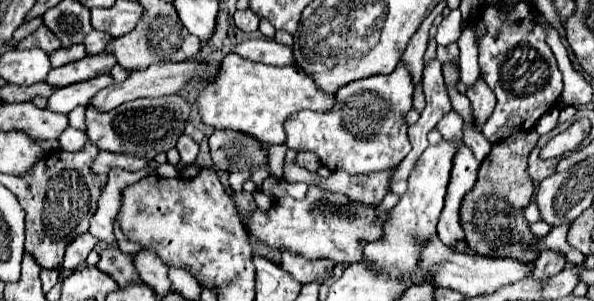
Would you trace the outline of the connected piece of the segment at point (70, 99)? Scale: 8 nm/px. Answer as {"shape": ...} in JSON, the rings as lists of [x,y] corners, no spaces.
{"shape":[[[102,74],[102,76],[96,76],[94,80],[86,80],[86,82],[80,82],[80,84],[70,84],[66,88],[58,88],[48,98],[46,110],[58,112],[58,114],[68,114],[76,106],[86,106],[90,96],[94,96],[94,92],[110,86],[112,82],[114,80],[112,80],[110,74]]]}

